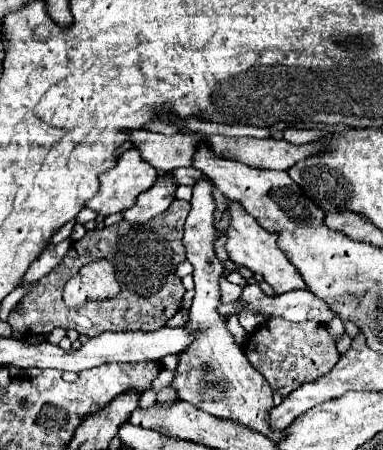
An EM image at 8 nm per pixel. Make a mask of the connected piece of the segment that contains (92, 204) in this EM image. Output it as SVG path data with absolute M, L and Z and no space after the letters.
M137 149L125 151L117 165L101 175L101 191L89 199L87 207L97 215L111 215L133 207L135 197L157 181L157 169L141 159Z

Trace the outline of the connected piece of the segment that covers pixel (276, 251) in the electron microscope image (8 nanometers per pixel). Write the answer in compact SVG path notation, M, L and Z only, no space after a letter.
M231 203L229 211L231 211L231 225L227 229L227 237L229 237L227 239L227 253L229 253L229 257L237 265L251 269L255 275L261 275L265 279L265 283L269 283L269 287L273 289L275 295L287 293L291 289L305 289L307 283L303 281L301 273L297 271L297 267L287 259L287 255L279 247L279 235L261 227L257 223L257 219L251 217L239 203Z

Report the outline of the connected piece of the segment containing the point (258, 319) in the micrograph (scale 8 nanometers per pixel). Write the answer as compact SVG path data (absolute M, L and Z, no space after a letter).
M243 311L239 313L239 323L243 325L245 331L255 331L257 327L261 327L261 323L265 321L265 315L259 311Z

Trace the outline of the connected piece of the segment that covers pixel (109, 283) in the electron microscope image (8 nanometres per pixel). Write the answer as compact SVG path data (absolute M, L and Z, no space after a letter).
M93 261L85 265L69 283L65 285L63 299L65 303L89 303L89 301L109 301L119 291L121 285L115 277L117 269L111 261Z

